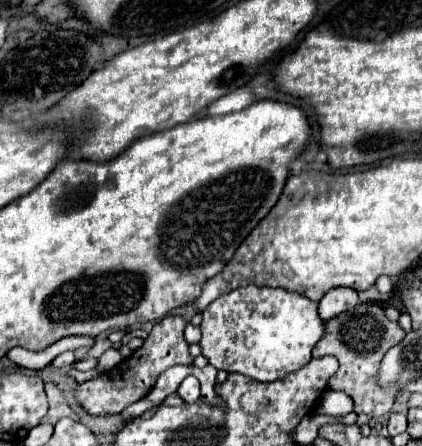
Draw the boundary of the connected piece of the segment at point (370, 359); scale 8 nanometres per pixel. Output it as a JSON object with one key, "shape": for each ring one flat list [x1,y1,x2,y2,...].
{"shape":[[361,303,353,311,347,311,339,315,337,319,331,319,325,323,325,335,313,349,313,357,325,357,333,355,339,361,339,371,329,379,329,389,343,391,355,401,355,413,381,417,391,411,397,391,385,391,377,383,377,373,383,355,397,343,401,343,405,337,405,331,399,327,399,323,389,321,383,313,383,307,377,303]]}

